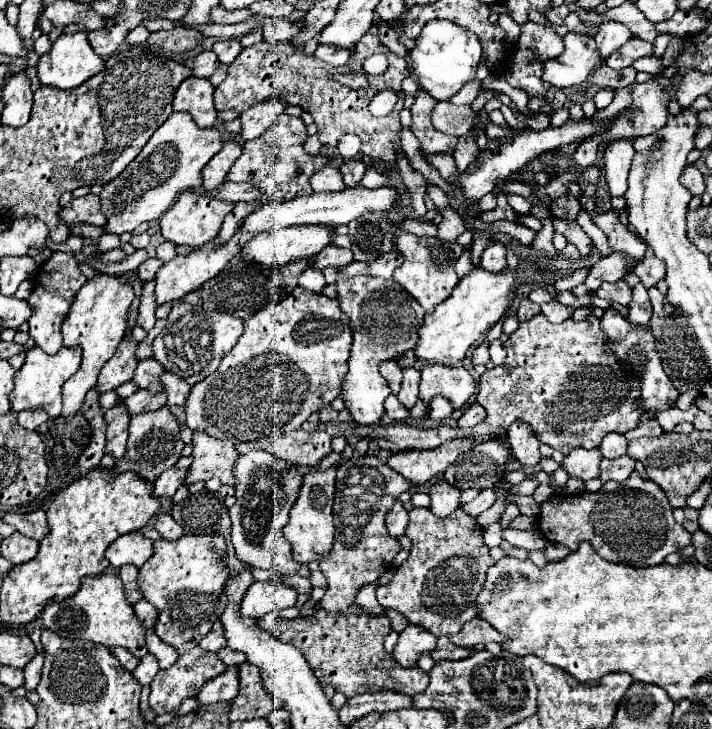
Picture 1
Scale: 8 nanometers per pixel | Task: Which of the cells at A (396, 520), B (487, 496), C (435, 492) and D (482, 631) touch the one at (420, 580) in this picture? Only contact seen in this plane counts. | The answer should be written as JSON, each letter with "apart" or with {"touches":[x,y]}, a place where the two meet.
{"A":{"touches":[407,523]},"B":{"touches":[467,513]},"C":{"touches":[441,517]},"D":{"touches":[466,622]}}

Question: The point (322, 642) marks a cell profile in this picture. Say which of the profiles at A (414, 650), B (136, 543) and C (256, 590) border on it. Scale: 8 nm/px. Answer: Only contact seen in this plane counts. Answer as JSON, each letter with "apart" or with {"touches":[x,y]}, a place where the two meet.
{"A":{"touches":[400,664]},"B":"apart","C":{"touches":[266,615]}}

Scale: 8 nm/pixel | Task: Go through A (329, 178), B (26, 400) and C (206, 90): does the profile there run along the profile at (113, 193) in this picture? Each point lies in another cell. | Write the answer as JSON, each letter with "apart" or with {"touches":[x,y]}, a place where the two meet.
{"A":"apart","B":"apart","C":{"touches":[193,119]}}

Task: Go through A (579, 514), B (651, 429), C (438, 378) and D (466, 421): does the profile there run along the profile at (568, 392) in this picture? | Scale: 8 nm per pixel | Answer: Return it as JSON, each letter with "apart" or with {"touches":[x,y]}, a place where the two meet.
{"A":"apart","B":{"touches":[632,429]},"C":{"touches":[475,390]},"D":{"touches":[480,422]}}

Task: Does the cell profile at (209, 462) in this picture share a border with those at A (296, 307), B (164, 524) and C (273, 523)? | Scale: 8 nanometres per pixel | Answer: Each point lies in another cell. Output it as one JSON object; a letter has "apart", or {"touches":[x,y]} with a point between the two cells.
{"A":{"touches":[216,437]},"B":"apart","C":{"touches":[233,470]}}

